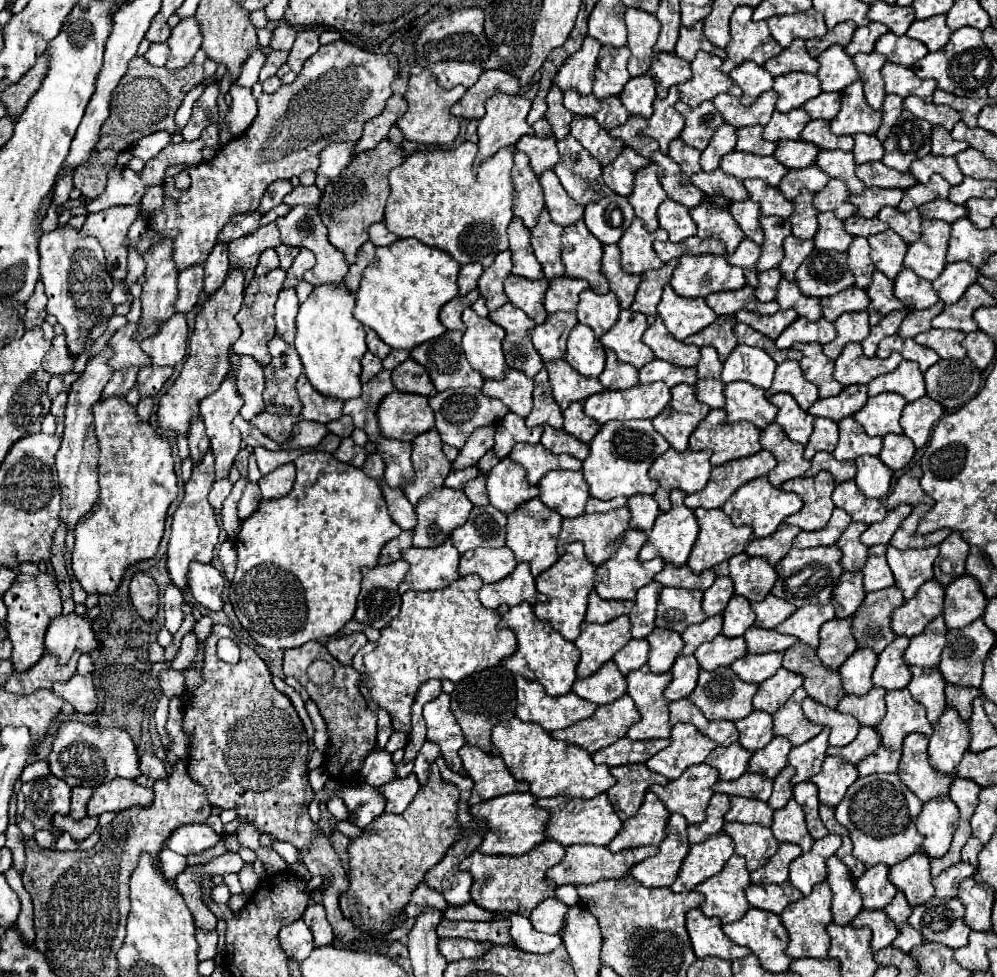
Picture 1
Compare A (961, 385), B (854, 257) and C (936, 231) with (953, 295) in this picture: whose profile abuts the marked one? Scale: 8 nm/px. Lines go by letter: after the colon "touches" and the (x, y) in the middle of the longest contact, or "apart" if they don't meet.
A: apart
B: apart
C: touches (939, 273)

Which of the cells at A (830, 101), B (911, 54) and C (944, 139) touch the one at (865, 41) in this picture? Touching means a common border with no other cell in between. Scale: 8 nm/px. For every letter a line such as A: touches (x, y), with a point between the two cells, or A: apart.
A: apart
B: touches (878, 38)
C: apart

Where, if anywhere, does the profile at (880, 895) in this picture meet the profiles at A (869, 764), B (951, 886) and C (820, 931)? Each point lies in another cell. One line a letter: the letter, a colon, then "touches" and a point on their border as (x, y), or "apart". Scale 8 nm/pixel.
A: apart
B: apart
C: apart

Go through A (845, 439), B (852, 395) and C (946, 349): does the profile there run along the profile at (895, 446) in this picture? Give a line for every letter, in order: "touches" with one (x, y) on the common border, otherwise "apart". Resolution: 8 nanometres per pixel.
A: touches (881, 447)
B: apart
C: apart

